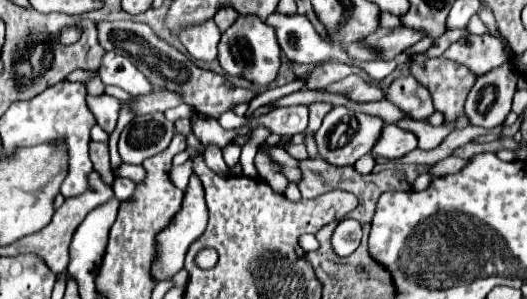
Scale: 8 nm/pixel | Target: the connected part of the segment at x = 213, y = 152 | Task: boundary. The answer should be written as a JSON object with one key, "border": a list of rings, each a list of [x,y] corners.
{"border":[[[205,145],[205,151],[203,151],[203,157],[205,157],[205,163],[219,175],[227,175],[229,173],[229,167],[227,163],[223,161],[221,157],[221,147],[219,145]]]}

